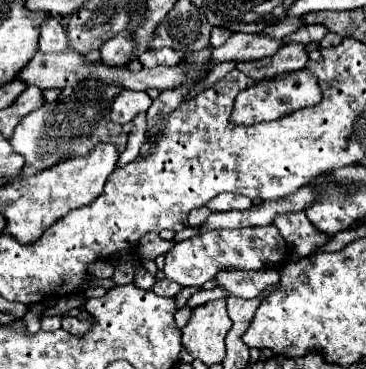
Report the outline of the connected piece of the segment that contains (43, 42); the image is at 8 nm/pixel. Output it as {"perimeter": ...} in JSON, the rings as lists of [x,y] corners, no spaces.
{"perimeter":[[[51,16],[41,24],[39,34],[39,50],[41,52],[65,52],[67,50],[67,34],[63,26]]]}

